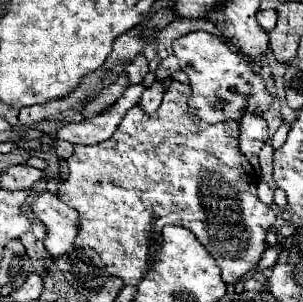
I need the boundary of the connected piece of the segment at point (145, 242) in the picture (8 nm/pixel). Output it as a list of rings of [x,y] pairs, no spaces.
[[[171,82],[155,114],[149,116],[141,112],[139,106],[133,106],[109,140],[93,146],[75,146],[73,156],[67,160],[69,176],[57,190],[57,196],[79,212],[75,246],[99,252],[107,272],[131,286],[137,286],[147,272],[149,240],[167,224],[183,226],[197,234],[197,240],[221,268],[223,280],[235,284],[247,272],[257,268],[257,262],[267,250],[267,230],[277,218],[277,214],[257,196],[257,174],[239,150],[239,124],[235,120],[215,126],[205,124],[189,112],[189,96],[191,90],[187,84]]]

